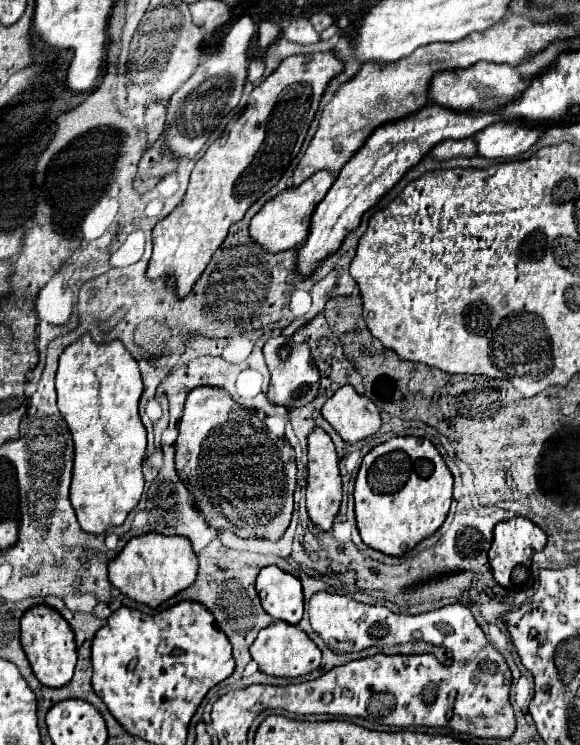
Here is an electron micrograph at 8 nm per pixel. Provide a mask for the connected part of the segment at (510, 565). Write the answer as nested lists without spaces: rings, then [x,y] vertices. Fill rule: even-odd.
[[[512,518],[508,522],[500,522],[494,528],[494,540],[488,552],[488,562],[494,574],[494,580],[504,586],[506,590],[524,590],[530,586],[530,564],[532,564],[532,556],[536,552],[540,552],[546,544],[546,534],[542,532],[540,526],[536,526],[532,520],[528,518]]]

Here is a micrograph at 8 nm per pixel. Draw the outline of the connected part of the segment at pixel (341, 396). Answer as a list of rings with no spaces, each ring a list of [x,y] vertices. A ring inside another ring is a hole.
[[[350,384],[340,388],[332,400],[326,400],[322,416],[346,444],[364,440],[380,428],[378,408],[366,396],[360,396]]]

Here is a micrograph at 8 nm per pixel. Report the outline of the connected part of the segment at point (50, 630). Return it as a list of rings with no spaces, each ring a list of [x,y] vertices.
[[[34,606],[22,616],[22,648],[28,656],[28,662],[34,670],[34,676],[40,684],[50,688],[62,688],[72,680],[76,664],[76,640],[70,624],[62,618],[60,612],[48,606]]]

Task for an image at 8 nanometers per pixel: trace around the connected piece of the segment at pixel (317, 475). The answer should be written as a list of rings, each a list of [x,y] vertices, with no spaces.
[[[316,428],[308,436],[308,488],[306,488],[306,508],[310,520],[320,528],[320,530],[330,530],[332,522],[340,510],[342,502],[342,478],[340,478],[340,468],[338,468],[338,456],[332,438],[322,430]]]

